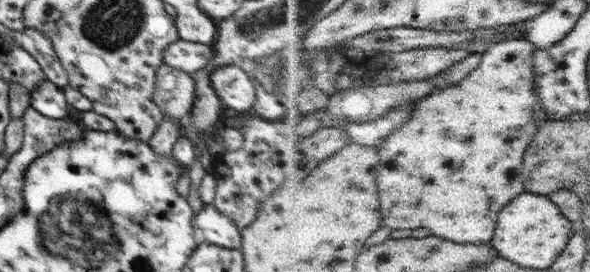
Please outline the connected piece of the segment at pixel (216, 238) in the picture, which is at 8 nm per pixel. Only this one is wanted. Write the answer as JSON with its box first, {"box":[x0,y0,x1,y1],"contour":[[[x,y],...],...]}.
{"box":[194,204,241,249],"contour":[[[204,204],[194,217],[194,225],[201,229],[204,240],[212,245],[226,249],[240,249],[241,233],[239,227],[213,204]]]}

